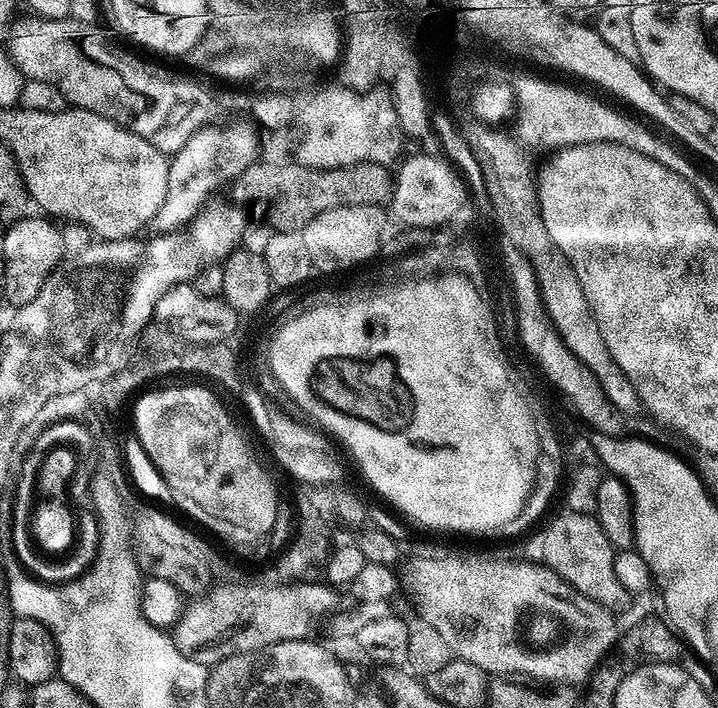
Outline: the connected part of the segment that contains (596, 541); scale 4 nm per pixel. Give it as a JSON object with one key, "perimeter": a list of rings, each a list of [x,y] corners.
{"perimeter":[[[565,511],[563,515],[544,532],[544,545],[540,548],[541,554],[544,555],[542,557],[544,567],[554,570],[570,587],[578,590],[586,598],[598,602],[603,608],[619,610],[626,607],[628,603],[633,603],[633,596],[623,588],[622,582],[618,582],[618,574],[614,574],[614,558],[617,551],[610,546],[610,538],[602,534],[602,526],[597,522],[595,515],[582,516],[570,511]]]}

